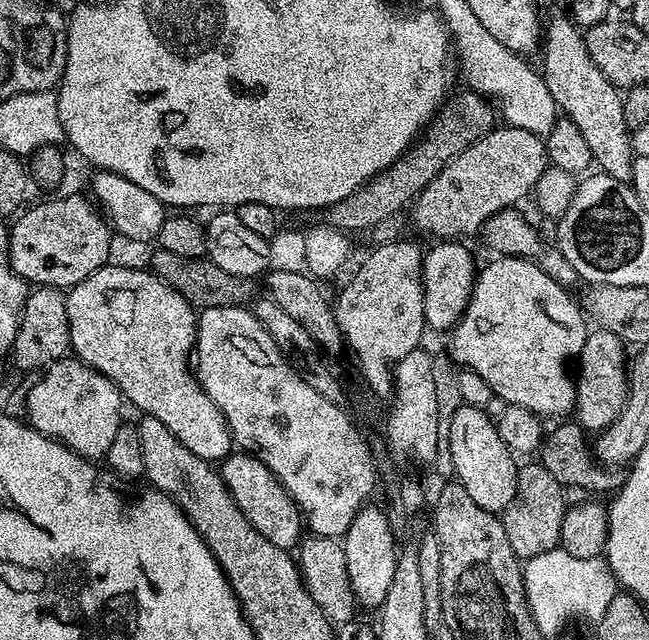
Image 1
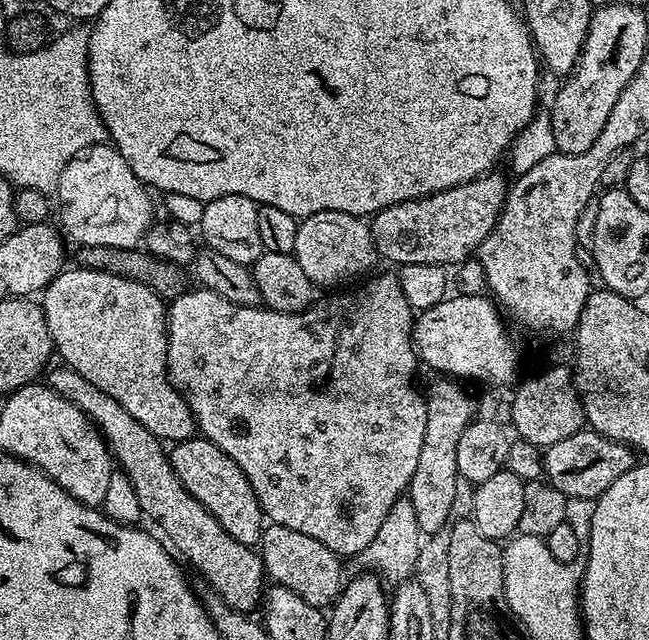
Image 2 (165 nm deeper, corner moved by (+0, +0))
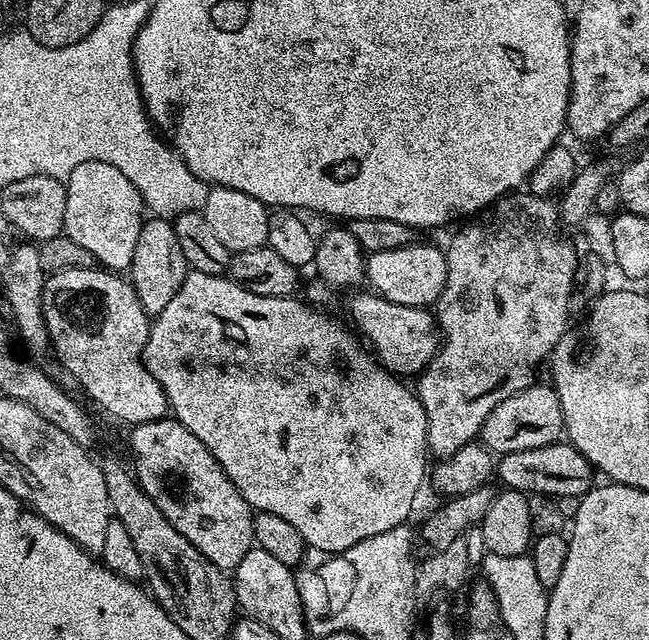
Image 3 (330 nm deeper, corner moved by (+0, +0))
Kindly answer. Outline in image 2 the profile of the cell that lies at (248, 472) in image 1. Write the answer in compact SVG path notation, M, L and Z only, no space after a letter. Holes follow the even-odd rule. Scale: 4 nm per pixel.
M193 438L191 440L181 440L173 443L170 448L170 459L174 474L186 486L186 490L194 498L202 502L214 518L238 542L249 546L256 546L260 543L261 531L265 527L266 517L260 511L260 503L254 494L254 490L248 481L248 475L214 442L203 438Z

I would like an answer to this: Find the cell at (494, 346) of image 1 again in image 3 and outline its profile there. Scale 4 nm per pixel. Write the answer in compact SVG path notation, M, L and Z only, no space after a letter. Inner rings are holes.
M357 291L357 296L349 302L347 319L370 345L376 359L389 372L401 378L415 377L423 372L438 351L438 332L434 327L433 313L428 308L402 306L398 302L390 302L385 296L362 291Z

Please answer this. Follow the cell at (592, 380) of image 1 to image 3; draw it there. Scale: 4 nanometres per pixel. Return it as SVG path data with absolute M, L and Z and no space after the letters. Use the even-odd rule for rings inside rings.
M533 382L529 388L498 402L480 427L479 439L493 454L534 450L538 446L550 446L565 435L562 406L555 388L547 383Z

